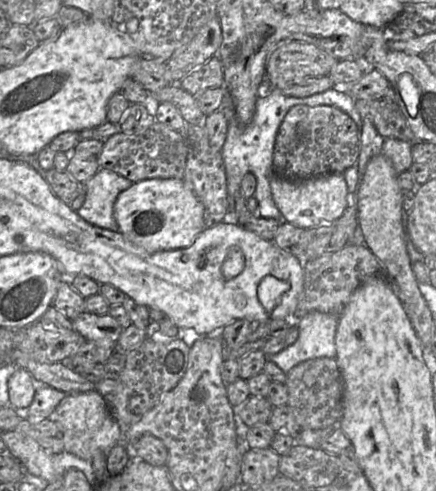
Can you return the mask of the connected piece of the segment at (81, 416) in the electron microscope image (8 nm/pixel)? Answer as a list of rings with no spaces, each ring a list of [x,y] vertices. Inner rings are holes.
[[[94,390],[67,394],[49,418],[55,420],[63,434],[64,452],[86,461],[90,461],[98,452],[107,454],[121,438],[121,429],[112,416],[106,401]]]

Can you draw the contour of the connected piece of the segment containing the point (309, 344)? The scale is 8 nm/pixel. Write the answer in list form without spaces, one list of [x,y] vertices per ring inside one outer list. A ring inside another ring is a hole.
[[[312,311],[298,324],[296,342],[275,355],[266,355],[266,361],[276,364],[285,374],[305,361],[336,357],[335,335],[339,316]]]

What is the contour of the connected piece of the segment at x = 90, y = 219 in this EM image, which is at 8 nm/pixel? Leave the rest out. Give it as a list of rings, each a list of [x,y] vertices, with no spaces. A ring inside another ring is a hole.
[[[100,168],[98,172],[81,184],[85,190],[85,201],[76,211],[88,223],[118,231],[114,216],[114,203],[118,195],[133,182],[112,170]]]

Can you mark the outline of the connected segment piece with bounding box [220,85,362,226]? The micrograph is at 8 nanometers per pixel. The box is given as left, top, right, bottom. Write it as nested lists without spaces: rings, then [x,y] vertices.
[[[337,85],[324,92],[304,98],[286,96],[278,91],[266,91],[260,93],[256,100],[255,113],[251,122],[247,126],[243,126],[236,119],[230,98],[225,90],[225,102],[220,109],[226,113],[229,123],[226,140],[221,153],[227,177],[228,213],[222,222],[245,226],[255,218],[246,207],[246,199],[243,196],[241,188],[242,178],[249,172],[256,177],[256,190],[253,197],[255,197],[258,202],[260,217],[274,218],[283,221],[282,214],[273,200],[270,178],[273,175],[273,151],[275,138],[285,115],[289,109],[295,105],[307,105],[311,107],[327,105],[336,107],[349,115],[349,117],[356,123],[361,136],[362,118],[355,107],[354,101],[355,99],[349,93],[343,91],[341,86]]]

